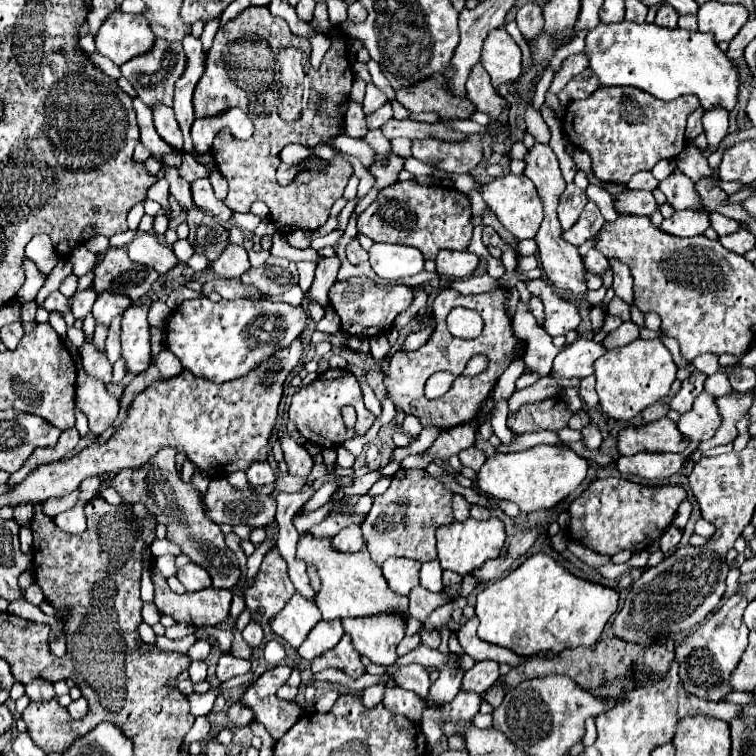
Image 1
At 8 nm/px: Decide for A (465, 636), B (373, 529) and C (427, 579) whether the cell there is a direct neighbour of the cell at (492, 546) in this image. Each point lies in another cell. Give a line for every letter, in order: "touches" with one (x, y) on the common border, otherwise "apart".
A: apart
B: touches (435, 537)
C: touches (440, 564)

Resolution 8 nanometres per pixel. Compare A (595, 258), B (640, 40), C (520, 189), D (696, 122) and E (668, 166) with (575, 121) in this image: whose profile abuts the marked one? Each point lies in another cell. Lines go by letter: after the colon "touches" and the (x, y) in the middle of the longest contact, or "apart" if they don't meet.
A: apart
B: touches (653, 95)
C: apart
D: touches (686, 122)
E: touches (661, 159)

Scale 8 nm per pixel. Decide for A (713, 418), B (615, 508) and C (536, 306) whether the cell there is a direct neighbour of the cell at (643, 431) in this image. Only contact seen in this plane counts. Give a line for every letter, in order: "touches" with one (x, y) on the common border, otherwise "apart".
A: touches (680, 433)
B: apart
C: apart

